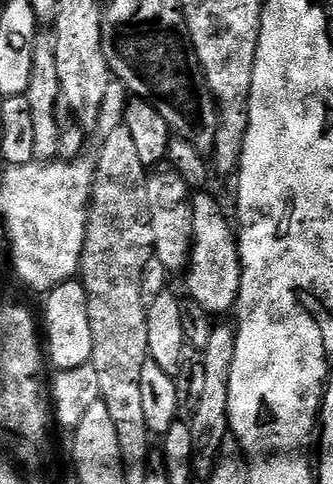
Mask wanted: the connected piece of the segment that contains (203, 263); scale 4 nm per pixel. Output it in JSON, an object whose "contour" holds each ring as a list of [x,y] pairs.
{"contour":[[[199,194],[194,197],[193,240],[191,241],[191,258],[187,276],[187,288],[191,291],[190,299],[200,304],[210,314],[227,312],[239,303],[243,263],[239,261],[239,245],[233,224],[227,221],[223,208],[211,196]]]}

